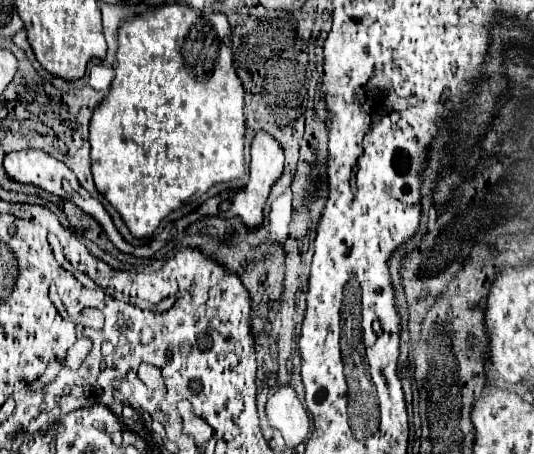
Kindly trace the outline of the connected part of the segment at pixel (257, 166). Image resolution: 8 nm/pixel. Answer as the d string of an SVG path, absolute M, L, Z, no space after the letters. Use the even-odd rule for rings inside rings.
M258 132L254 142L252 142L252 162L250 162L250 176L248 176L248 184L246 188L241 190L231 199L229 208L225 212L228 218L240 217L246 226L246 230L256 230L262 226L264 222L264 202L270 194L270 188L274 186L274 182L282 176L284 170L284 152L280 148L280 144L266 132ZM276 168L276 170L274 170Z

